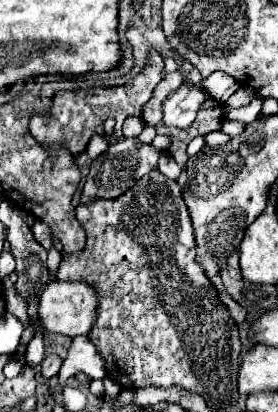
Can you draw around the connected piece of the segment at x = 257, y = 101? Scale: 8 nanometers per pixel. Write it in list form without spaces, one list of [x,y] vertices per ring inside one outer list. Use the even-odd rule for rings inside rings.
[[[256,96],[248,106],[240,108],[240,110],[234,110],[230,106],[224,106],[224,118],[226,120],[238,120],[238,122],[244,122],[244,124],[250,124],[258,118],[260,114],[260,106],[262,106],[262,98]]]

